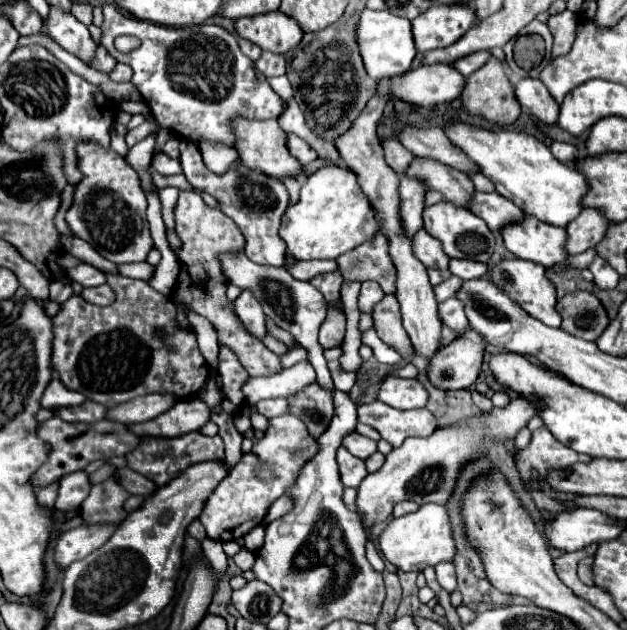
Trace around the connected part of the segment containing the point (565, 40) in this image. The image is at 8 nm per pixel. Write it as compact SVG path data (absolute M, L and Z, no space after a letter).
M563 11L555 17L549 17L547 27L553 33L555 45L553 45L553 57L559 55L567 55L571 51L571 45L575 41L575 23L577 23L577 15L571 11Z

